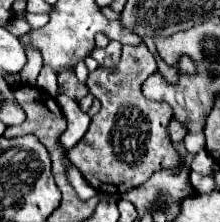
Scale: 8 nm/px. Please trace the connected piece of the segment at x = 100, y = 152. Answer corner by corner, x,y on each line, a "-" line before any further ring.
141,43
138,46
123,46
117,69
107,71
99,67
89,73
87,87
101,101
101,109
91,119
91,127
85,137
73,149
69,149
69,159
99,193
127,193
141,187
155,171
161,169
179,173
181,157
173,149
167,135
167,123
173,111
169,105
149,101
141,93
143,81
155,71
157,63
153,53
145,43

